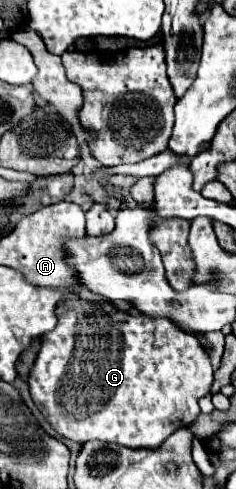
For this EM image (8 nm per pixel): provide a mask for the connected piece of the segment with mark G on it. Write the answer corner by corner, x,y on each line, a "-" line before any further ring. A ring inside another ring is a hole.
69,297
65,301
61,301
57,305
57,327
45,335
41,335
41,349
39,355
35,359
35,365
29,373
29,391
33,397
33,403
39,407
39,411
45,415
45,419
51,423
51,427
65,439
77,441
77,443
85,443
85,441
105,441
105,443
117,443
123,447
131,447
131,449
155,449
159,447
171,433
175,433
175,429
183,429
189,427
197,415
201,413
197,401
205,395
211,393
211,385
213,385
213,367
209,361
207,351
203,349
201,341
197,335
181,331
177,325
173,325
169,319
151,319
147,315
139,315
139,311
121,311
117,307
113,307
107,301
99,301
99,303
91,303
91,301
81,301
77,297

